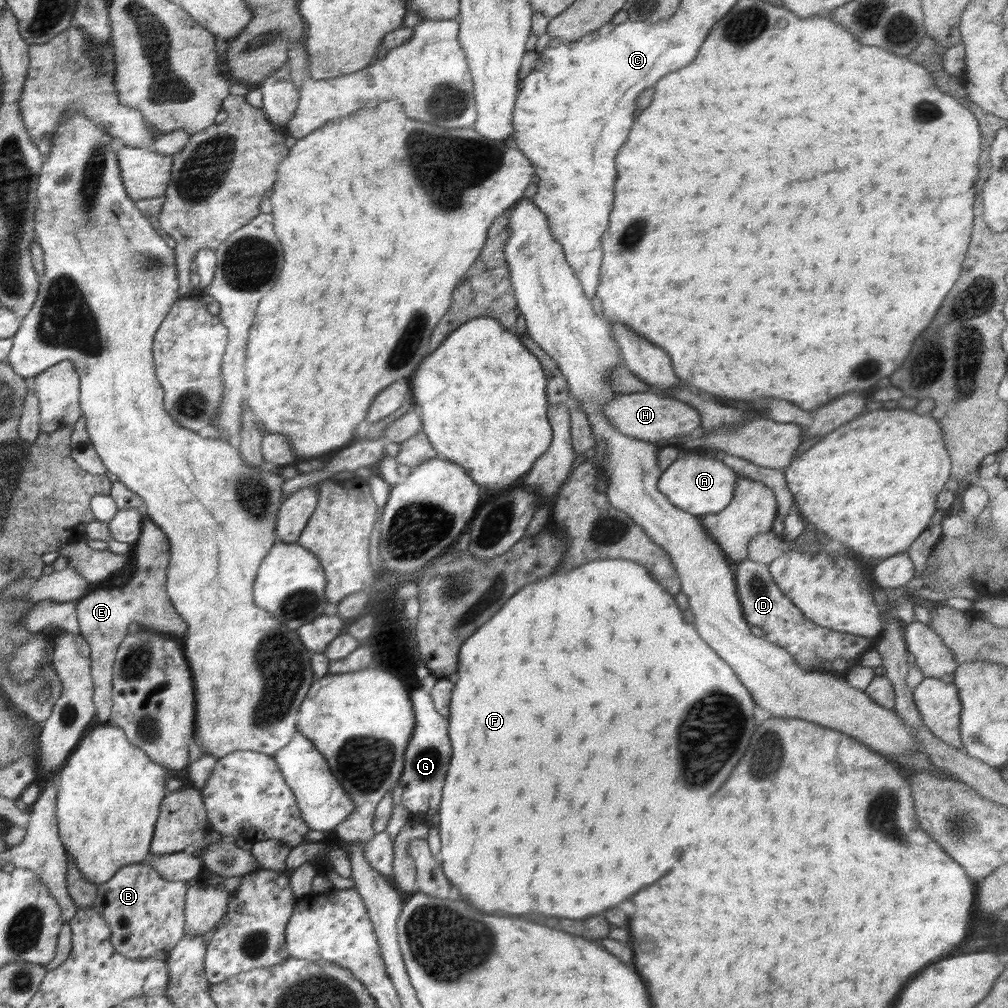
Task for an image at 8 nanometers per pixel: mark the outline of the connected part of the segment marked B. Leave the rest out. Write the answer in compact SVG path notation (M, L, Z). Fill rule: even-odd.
M147 862L132 863L118 870L97 889L92 907L111 927L116 951L129 959L159 958L166 961L172 947L185 935L186 883L172 882L159 875Z

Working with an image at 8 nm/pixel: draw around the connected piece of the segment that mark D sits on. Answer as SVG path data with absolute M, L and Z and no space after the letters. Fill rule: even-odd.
M750 559L743 560L739 562L734 577L746 623L750 624L750 627L761 628L766 633L766 641L784 647L800 666L822 671L822 660L832 662L836 657L844 658L845 662L852 666L858 664L859 656L870 650L870 646L874 644L871 638L836 632L804 617L803 612L776 586L767 564Z

